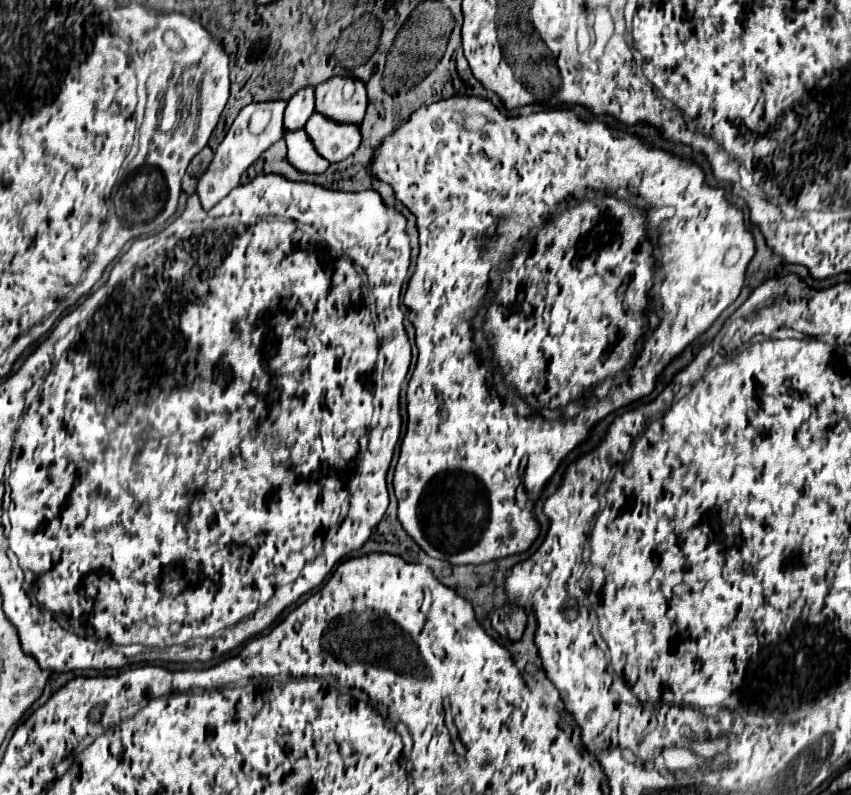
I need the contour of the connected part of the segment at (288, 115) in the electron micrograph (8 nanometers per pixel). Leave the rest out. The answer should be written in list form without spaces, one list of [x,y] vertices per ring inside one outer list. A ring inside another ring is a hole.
[[[305,86],[305,88],[297,90],[297,94],[289,100],[287,110],[285,110],[285,128],[287,130],[303,128],[305,122],[309,120],[309,116],[315,112],[313,104],[315,104],[315,88],[313,86]]]

